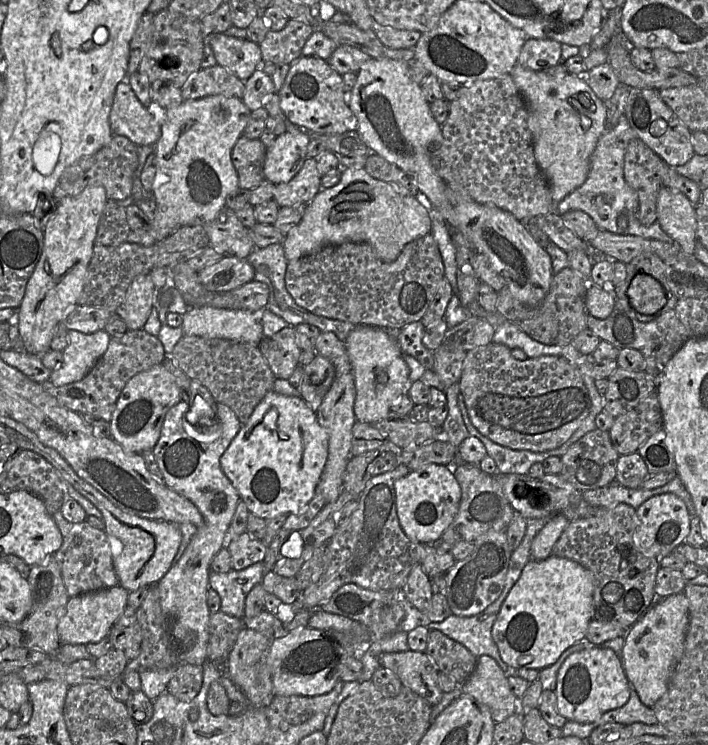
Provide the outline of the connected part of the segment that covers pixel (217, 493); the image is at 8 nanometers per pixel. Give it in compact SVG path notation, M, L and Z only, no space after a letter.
M181 400L168 410L152 452L165 485L190 500L200 511L203 522L197 527L181 558L172 564L156 585L161 608L171 621L171 633L180 648L179 664L203 665L207 660L209 640L207 590L210 564L214 555L224 546L224 536L240 500L237 490L220 467L220 457L242 424L229 406L216 402L216 431L213 434L199 435L185 419L188 409L188 402Z

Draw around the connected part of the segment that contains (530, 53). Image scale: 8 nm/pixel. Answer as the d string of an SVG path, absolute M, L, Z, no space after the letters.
M528 38L521 50L518 64L534 71L544 71L561 63L561 43L551 39Z

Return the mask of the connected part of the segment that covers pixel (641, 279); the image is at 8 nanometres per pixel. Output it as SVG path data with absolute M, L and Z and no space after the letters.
M639 271L632 279L627 295L633 309L640 314L654 314L666 304L666 295L662 284L645 273Z

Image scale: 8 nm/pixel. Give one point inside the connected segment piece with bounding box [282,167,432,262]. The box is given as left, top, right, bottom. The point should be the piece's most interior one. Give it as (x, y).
(360, 208)

